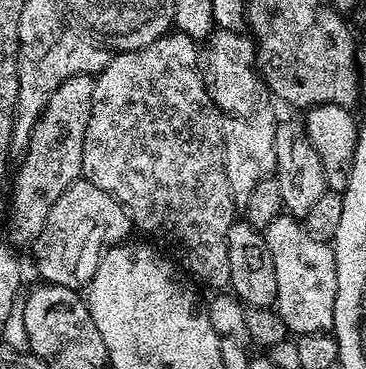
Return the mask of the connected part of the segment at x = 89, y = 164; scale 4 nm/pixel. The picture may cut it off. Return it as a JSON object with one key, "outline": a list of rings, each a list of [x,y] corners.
{"outline":[[[174,30],[160,37],[156,42],[146,43],[140,49],[125,51],[120,53],[119,56],[117,54],[111,55],[104,71],[94,76],[92,114],[88,114],[88,126],[84,130],[81,179],[87,180],[95,187],[99,187],[100,190],[104,190],[116,202],[122,204],[130,216],[133,227],[138,232],[140,230],[144,235],[151,236],[151,238],[146,238],[165,249],[187,273],[190,271],[200,283],[207,284],[210,288],[218,288],[214,290],[225,289],[230,282],[230,275],[228,274],[228,230],[236,223],[236,216],[234,216],[236,205],[234,197],[230,195],[228,178],[222,165],[222,122],[220,113],[217,104],[210,96],[210,91],[206,89],[206,80],[202,77],[199,45],[185,32]]]}

